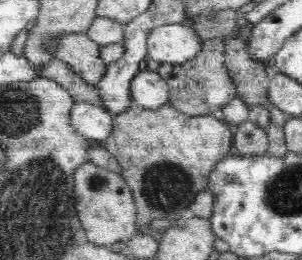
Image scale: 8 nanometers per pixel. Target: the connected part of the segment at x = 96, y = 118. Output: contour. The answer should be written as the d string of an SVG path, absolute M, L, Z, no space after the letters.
M77 101L70 113L71 125L77 132L99 142L111 135L114 116L103 106Z

